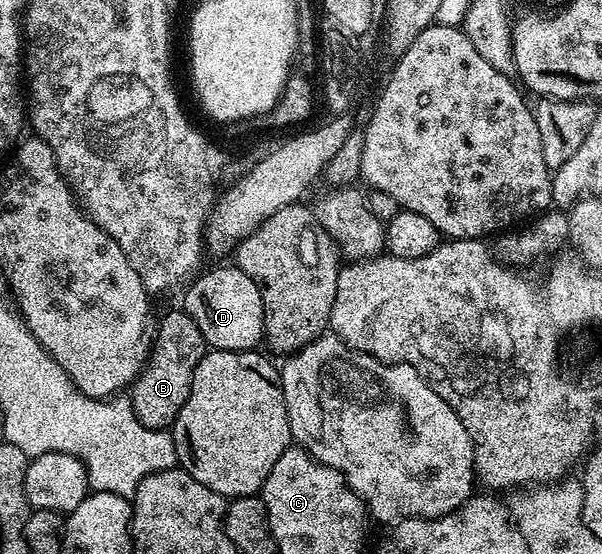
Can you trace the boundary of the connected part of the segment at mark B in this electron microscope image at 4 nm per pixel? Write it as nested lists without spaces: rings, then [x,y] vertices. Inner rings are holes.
[[[177,307],[170,313],[160,314],[155,325],[155,340],[151,346],[148,362],[131,386],[133,410],[143,423],[152,429],[169,429],[179,415],[187,395],[191,391],[191,379],[195,367],[205,358],[207,346],[195,319]]]

